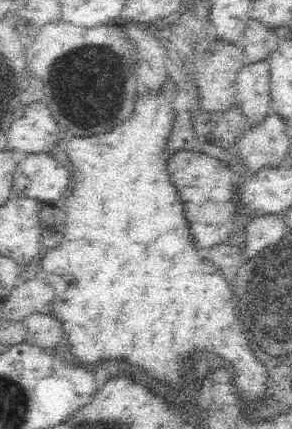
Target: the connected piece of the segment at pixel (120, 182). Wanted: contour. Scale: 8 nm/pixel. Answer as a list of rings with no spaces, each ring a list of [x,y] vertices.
[[[175,67],[171,69],[170,72],[165,75],[165,79],[163,79],[163,85],[161,85],[161,89],[159,91],[145,91],[145,93],[137,93],[135,95],[135,101],[133,101],[133,111],[131,111],[131,115],[127,117],[127,119],[123,119],[119,125],[115,125],[111,131],[107,131],[107,133],[95,133],[95,135],[89,135],[89,137],[73,137],[69,143],[67,143],[67,155],[71,157],[71,163],[73,163],[73,181],[71,181],[71,189],[66,191],[67,195],[61,197],[60,201],[65,201],[65,205],[69,205],[67,207],[67,229],[65,229],[65,235],[63,235],[63,241],[57,245],[57,249],[55,251],[51,251],[51,253],[47,253],[47,257],[45,257],[45,261],[43,261],[43,265],[45,265],[45,271],[47,271],[47,279],[53,283],[53,287],[55,287],[55,291],[57,291],[57,297],[55,297],[55,313],[57,313],[57,317],[61,317],[61,321],[63,321],[63,325],[65,325],[65,331],[67,331],[67,335],[69,335],[69,339],[71,339],[71,345],[73,345],[73,351],[75,351],[75,355],[81,359],[81,361],[93,361],[93,359],[97,359],[99,355],[113,355],[113,353],[125,353],[131,361],[135,361],[135,363],[139,363],[139,365],[143,365],[143,367],[147,367],[147,369],[151,369],[149,373],[151,375],[157,375],[157,377],[163,377],[163,379],[167,379],[167,381],[171,381],[171,383],[179,383],[179,371],[177,371],[177,367],[179,367],[179,357],[181,357],[181,353],[187,353],[187,351],[191,351],[191,347],[193,349],[205,349],[205,347],[209,347],[211,351],[215,351],[215,353],[219,353],[221,357],[225,357],[225,360],[230,361],[231,363],[231,372],[233,375],[234,382],[238,388],[240,397],[242,401],[253,401],[255,398],[259,397],[262,394],[262,391],[265,389],[266,381],[268,377],[268,369],[265,365],[263,360],[260,360],[257,357],[257,354],[251,348],[250,341],[247,341],[247,333],[243,331],[243,325],[237,325],[237,315],[235,315],[235,303],[231,301],[231,289],[233,287],[229,287],[229,281],[225,279],[225,275],[219,275],[217,271],[215,271],[215,265],[213,265],[213,261],[211,259],[207,259],[207,257],[199,257],[199,251],[197,251],[197,241],[195,241],[195,237],[193,237],[193,229],[191,229],[191,221],[189,221],[189,215],[187,215],[187,209],[185,209],[185,203],[183,203],[183,199],[181,199],[181,193],[179,193],[179,189],[177,189],[177,185],[173,183],[173,175],[171,175],[171,171],[169,171],[169,155],[167,155],[167,151],[172,150],[169,149],[170,142],[173,136],[173,127],[175,127],[175,99],[177,99],[177,93],[182,91],[182,84],[184,74],[178,72]]]

